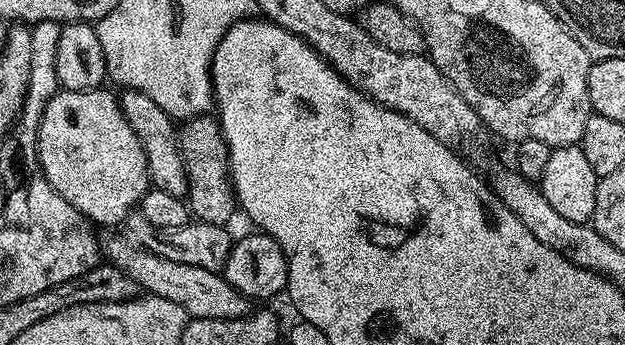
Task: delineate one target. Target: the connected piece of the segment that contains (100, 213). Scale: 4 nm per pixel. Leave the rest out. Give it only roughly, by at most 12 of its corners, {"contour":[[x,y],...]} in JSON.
{"contour":[[106,88],[64,90],[38,128],[44,176],[82,217],[125,223],[151,189]]}

